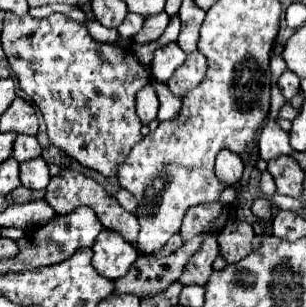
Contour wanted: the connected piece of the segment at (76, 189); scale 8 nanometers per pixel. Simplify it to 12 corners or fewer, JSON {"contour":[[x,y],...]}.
{"contour":[[63,169],[45,201],[59,215],[91,207],[137,249],[137,217],[97,181]]}

